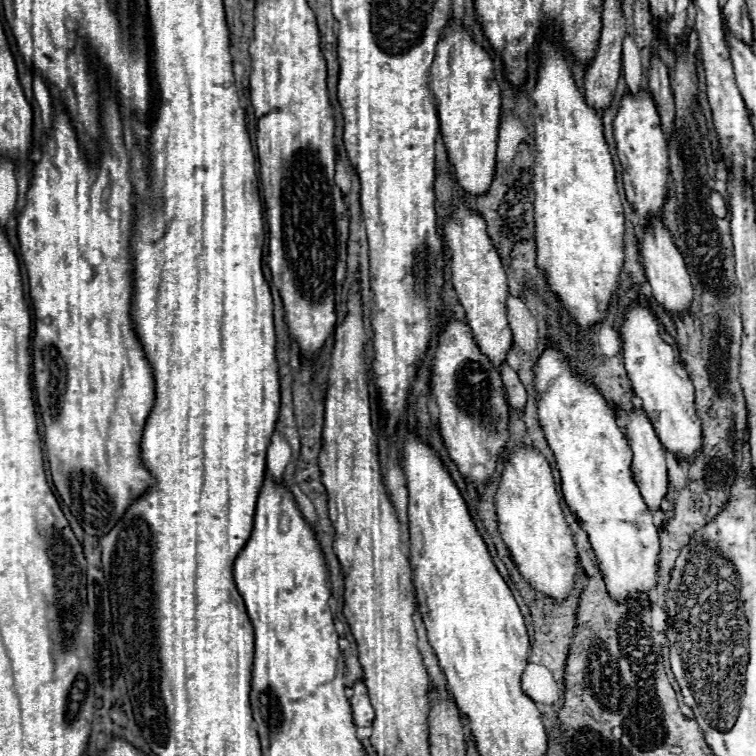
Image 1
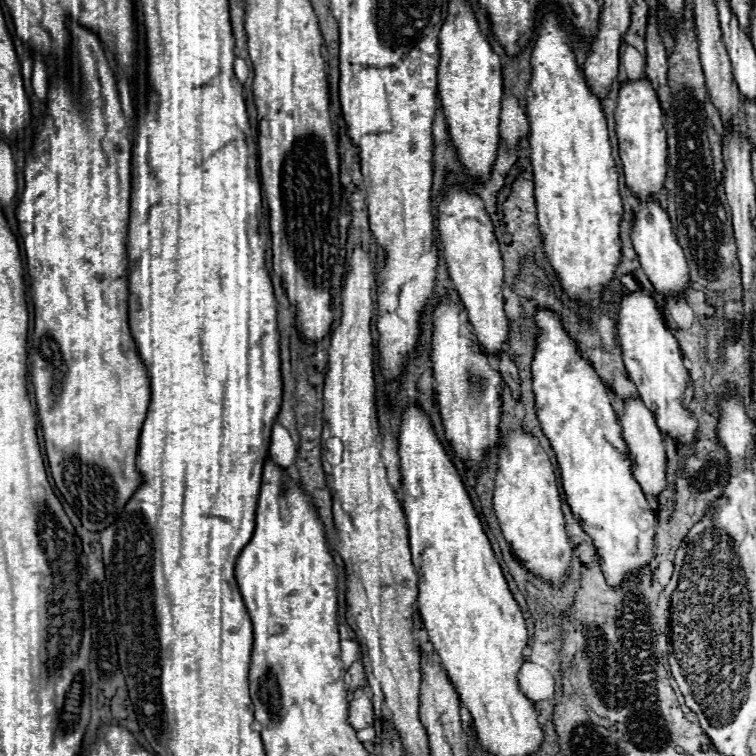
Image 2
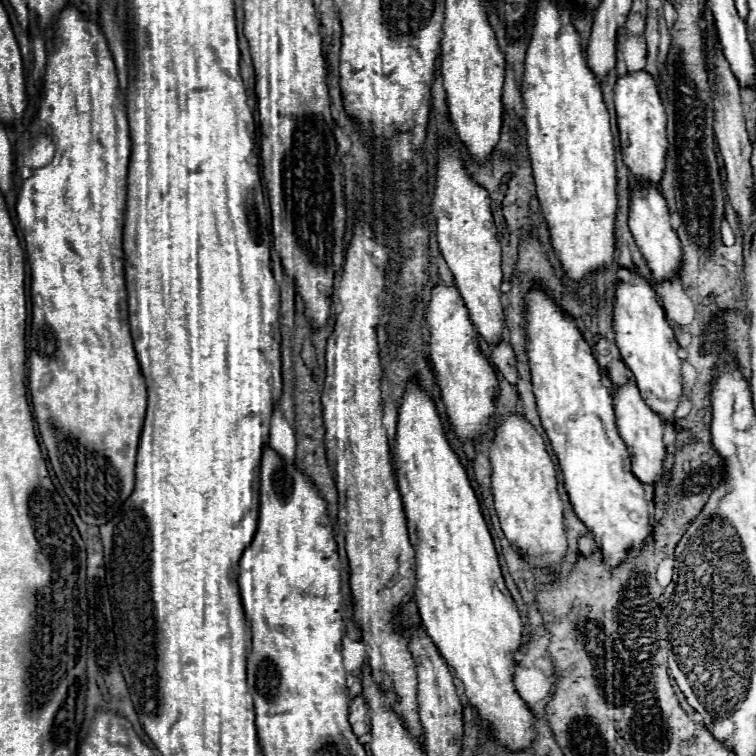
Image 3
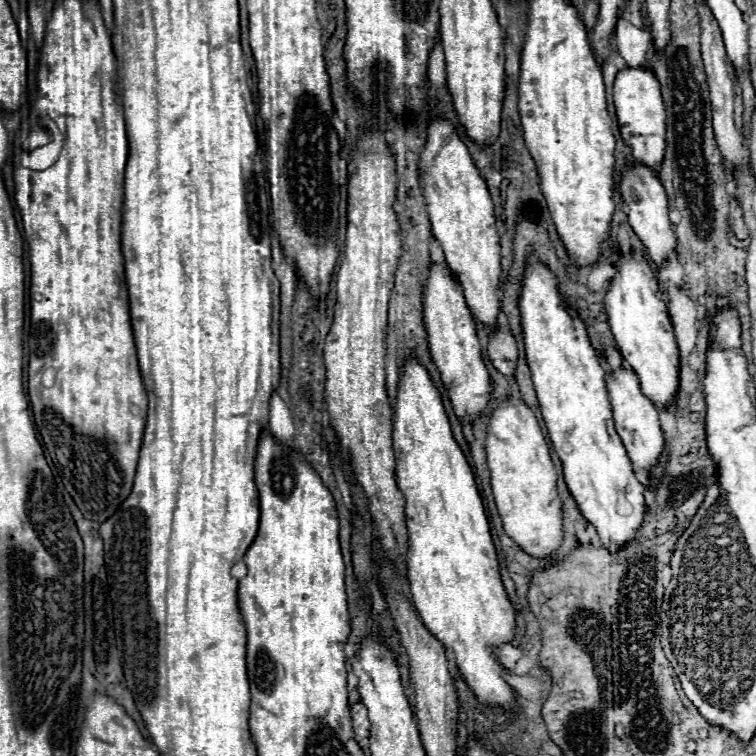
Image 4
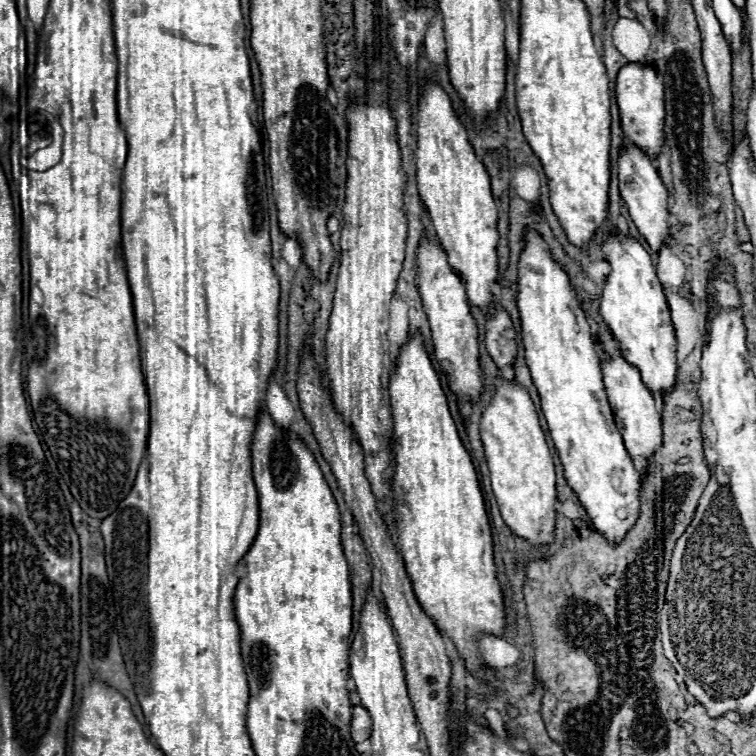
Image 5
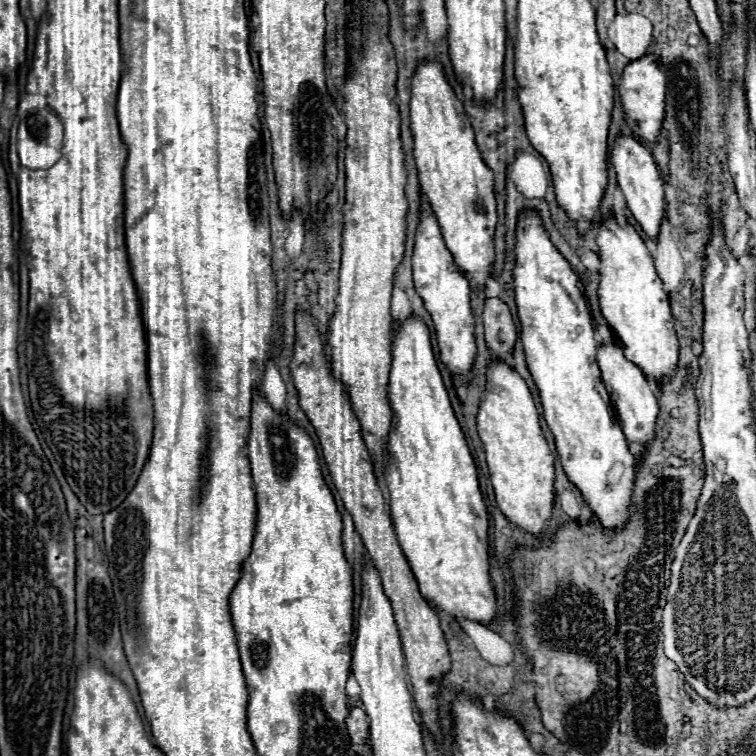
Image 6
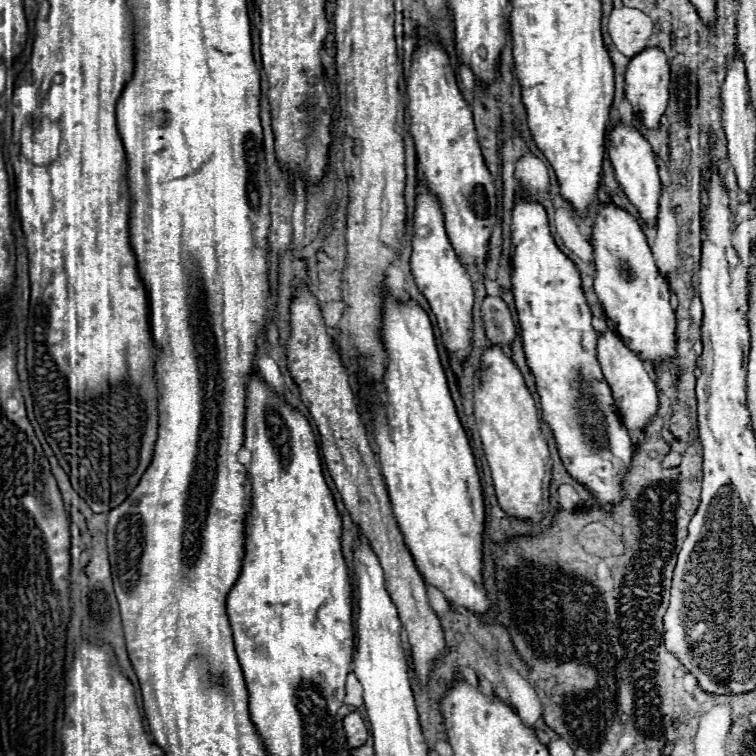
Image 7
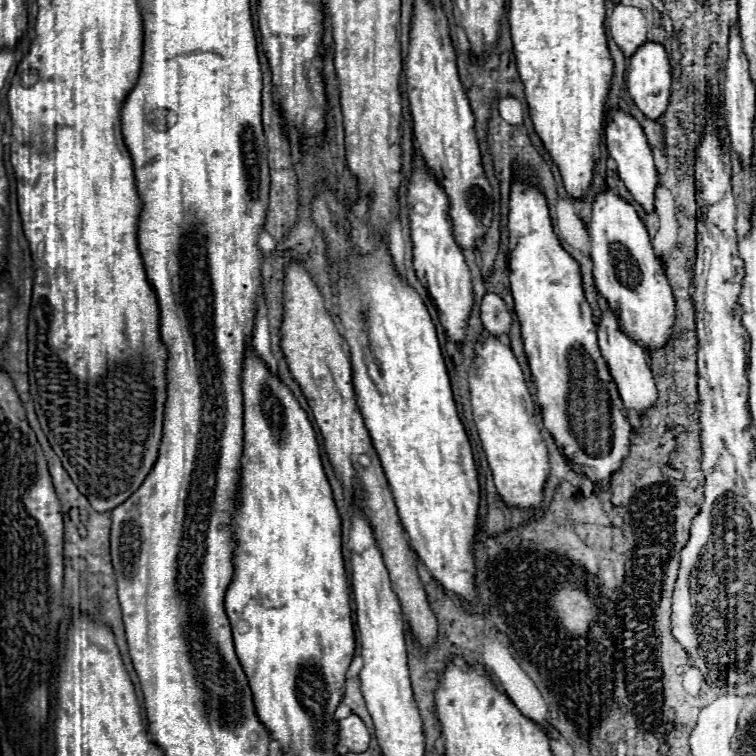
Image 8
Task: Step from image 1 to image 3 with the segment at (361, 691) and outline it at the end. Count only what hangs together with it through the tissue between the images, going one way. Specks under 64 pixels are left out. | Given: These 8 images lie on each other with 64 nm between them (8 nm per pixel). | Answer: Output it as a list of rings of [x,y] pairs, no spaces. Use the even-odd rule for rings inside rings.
[[[358,694],[352,702],[350,702],[350,716],[348,716],[354,734],[360,736],[364,732],[370,732],[370,716],[368,716],[368,704],[366,698],[362,694]]]

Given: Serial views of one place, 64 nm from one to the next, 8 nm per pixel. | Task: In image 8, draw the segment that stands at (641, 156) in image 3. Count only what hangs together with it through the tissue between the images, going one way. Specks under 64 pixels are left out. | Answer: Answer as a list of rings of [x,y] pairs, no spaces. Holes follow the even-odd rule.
[[[646,42],[642,44],[642,48],[638,48],[638,52],[634,52],[634,56],[630,56],[626,86],[628,86],[628,94],[634,100],[636,108],[648,120],[656,120],[666,112],[668,98],[670,98],[670,60],[662,44]]]

